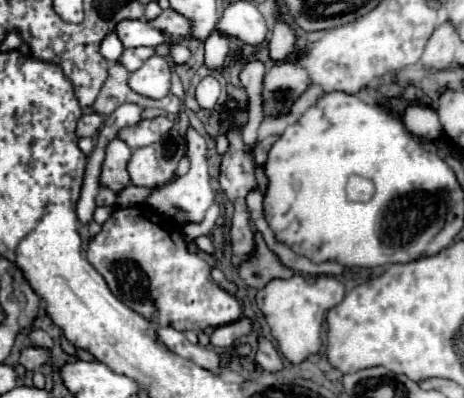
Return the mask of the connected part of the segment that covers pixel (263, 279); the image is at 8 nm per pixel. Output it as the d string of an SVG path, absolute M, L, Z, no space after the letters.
M256 231L254 237L254 251L250 257L240 265L240 279L254 289L262 289L272 279L290 279L294 275L292 269L286 269L278 257L266 247L262 235Z

